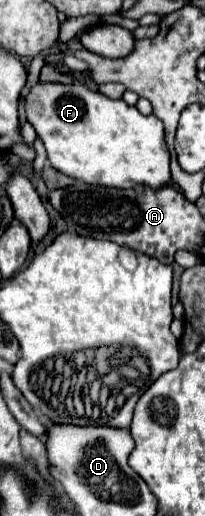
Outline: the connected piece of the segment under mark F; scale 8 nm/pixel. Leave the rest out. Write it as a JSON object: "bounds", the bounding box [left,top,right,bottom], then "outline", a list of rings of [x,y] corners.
{"bounds":[24,81,170,187],"outline":[[[38,81],[32,85],[30,93],[24,97],[26,119],[34,127],[36,135],[42,139],[50,165],[78,181],[88,185],[102,185],[102,187],[134,187],[134,185],[148,185],[148,187],[162,187],[170,183],[170,153],[164,141],[164,125],[154,115],[142,115],[136,107],[126,105],[122,99],[110,99],[100,91],[88,89],[84,83],[42,83]]]}

